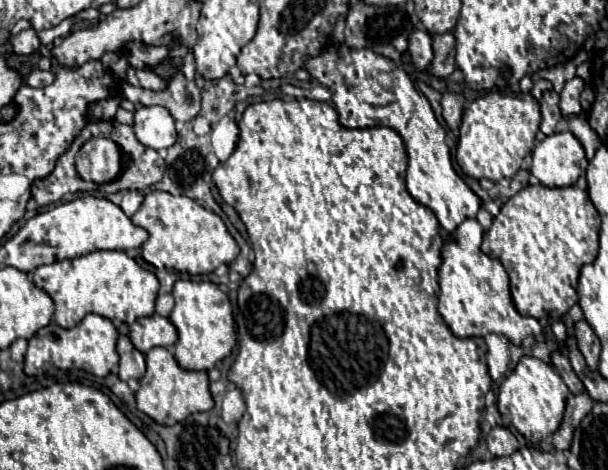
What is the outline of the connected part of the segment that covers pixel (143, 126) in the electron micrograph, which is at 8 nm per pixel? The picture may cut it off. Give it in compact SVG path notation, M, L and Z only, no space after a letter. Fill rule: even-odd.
M138 106L134 114L136 138L150 148L170 148L176 140L174 118L164 106Z

